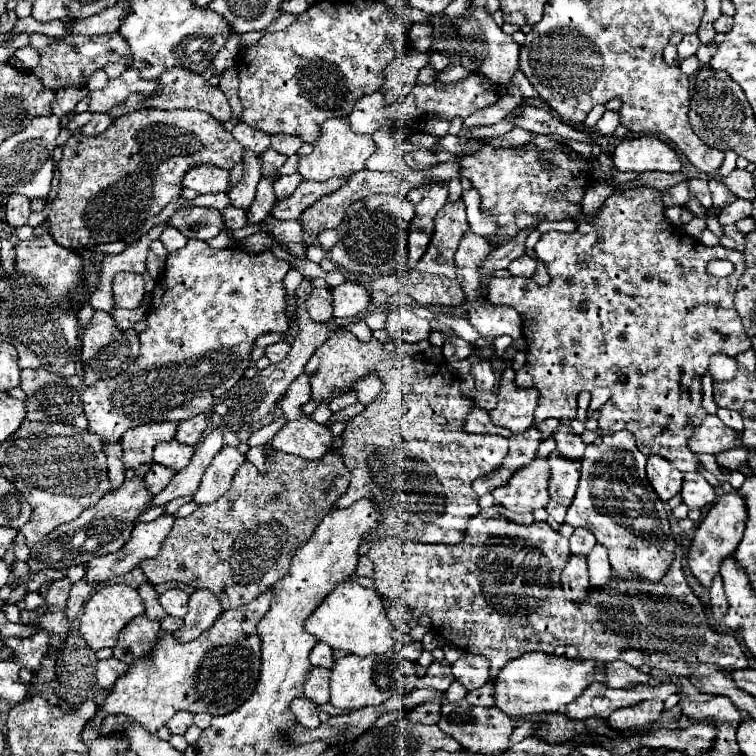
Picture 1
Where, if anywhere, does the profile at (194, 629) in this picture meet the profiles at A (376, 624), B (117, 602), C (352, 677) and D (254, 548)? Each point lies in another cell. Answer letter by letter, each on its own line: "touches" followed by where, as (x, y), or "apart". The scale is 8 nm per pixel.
A: apart
B: apart
C: apart
D: touches (214, 594)

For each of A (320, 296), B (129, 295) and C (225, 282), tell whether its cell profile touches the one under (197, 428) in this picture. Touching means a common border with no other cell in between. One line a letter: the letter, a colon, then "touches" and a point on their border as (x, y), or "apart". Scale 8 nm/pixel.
A: apart
B: apart
C: touches (192, 417)

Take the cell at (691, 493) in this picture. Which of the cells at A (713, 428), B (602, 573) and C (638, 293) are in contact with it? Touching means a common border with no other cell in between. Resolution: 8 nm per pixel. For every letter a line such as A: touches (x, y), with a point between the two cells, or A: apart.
A: apart
B: apart
C: touches (691, 471)

